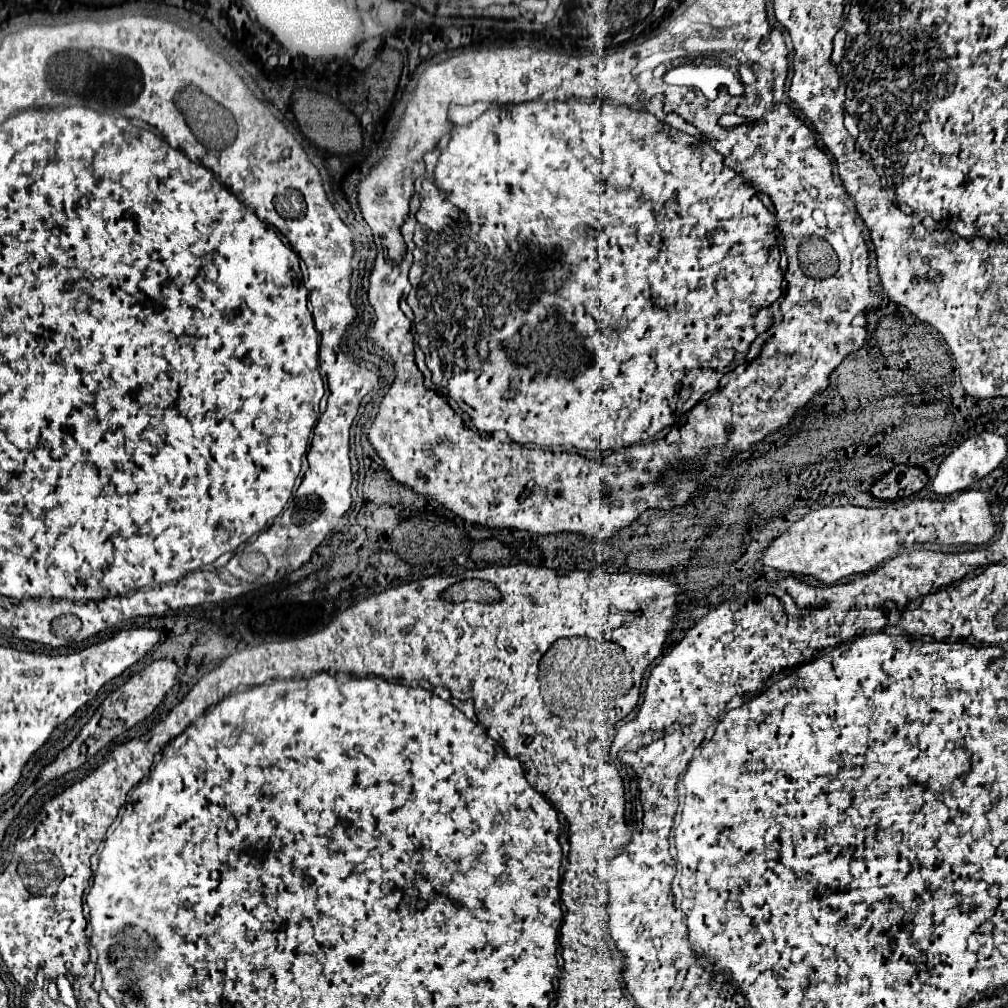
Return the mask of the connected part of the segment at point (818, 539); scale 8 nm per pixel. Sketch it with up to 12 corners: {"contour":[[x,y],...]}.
{"contour":[[981,490],[819,508],[763,564],[831,585],[915,544],[981,546]]}

